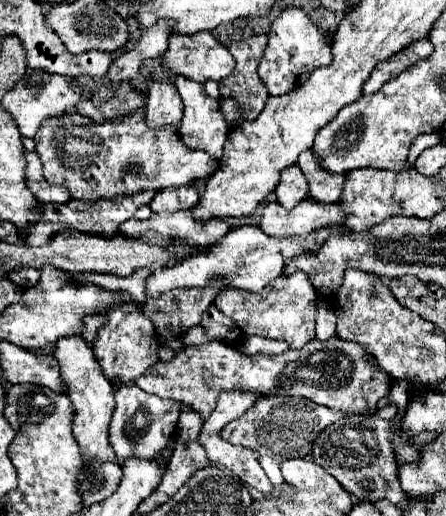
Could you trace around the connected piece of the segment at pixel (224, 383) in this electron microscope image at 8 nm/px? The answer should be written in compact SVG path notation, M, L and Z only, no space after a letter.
M333 337L329 341L309 341L303 349L289 349L281 355L245 355L219 341L211 341L199 347L183 347L171 361L159 361L151 365L135 385L147 393L163 399L173 399L181 405L191 407L201 415L203 421L211 415L217 399L223 391L251 391L261 397L267 395L291 395L305 397L317 405L343 411L343 413L375 413L377 417L391 419L393 407L379 407L379 401L389 391L389 375L385 377L377 369L363 345Z

